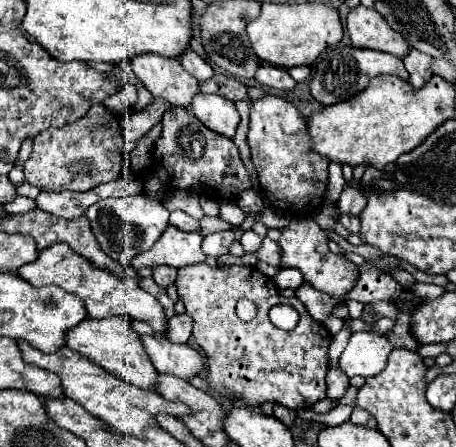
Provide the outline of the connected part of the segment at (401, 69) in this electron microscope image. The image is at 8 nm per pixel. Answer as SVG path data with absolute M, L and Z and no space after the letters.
M330 47L314 63L314 75L310 79L310 95L324 107L332 103L342 103L344 99L348 101L360 91L364 91L370 79L376 75L396 75L408 81L408 71L402 59L398 57L392 57L382 51L368 51L356 47Z

